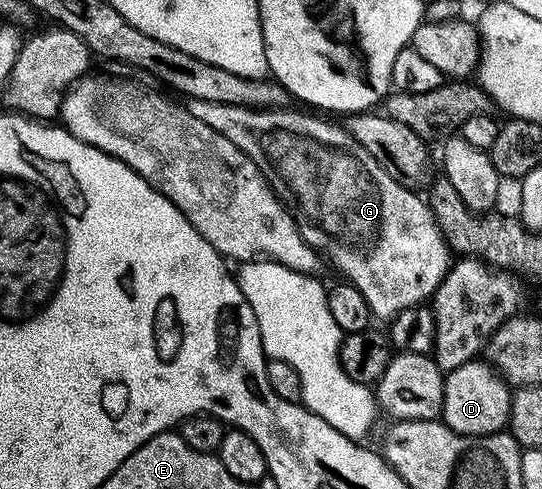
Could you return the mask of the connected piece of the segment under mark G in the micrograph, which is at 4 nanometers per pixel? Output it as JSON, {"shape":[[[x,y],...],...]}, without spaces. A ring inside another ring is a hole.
{"shape":[[[196,99],[189,100],[188,106],[192,117],[200,117],[208,129],[216,129],[216,133],[228,137],[236,149],[243,151],[260,168],[278,200],[293,217],[300,237],[304,237],[306,244],[313,247],[329,266],[331,263],[345,282],[364,293],[364,301],[368,301],[375,320],[390,321],[402,310],[425,304],[433,296],[450,270],[452,252],[430,212],[429,202],[395,181],[378,164],[376,157],[346,132],[345,126],[338,124],[337,127],[326,120],[329,118],[305,110],[258,111],[255,107],[218,105],[216,101]]]}

